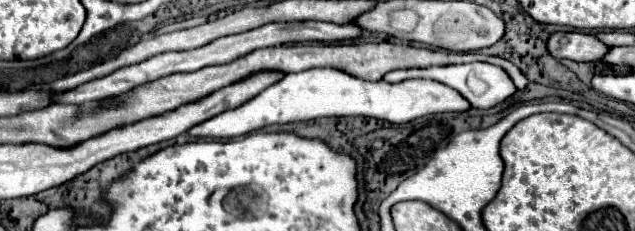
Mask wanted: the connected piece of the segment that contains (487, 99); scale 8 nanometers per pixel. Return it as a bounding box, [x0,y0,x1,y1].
[384,63,516,109]

